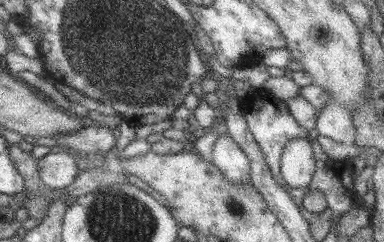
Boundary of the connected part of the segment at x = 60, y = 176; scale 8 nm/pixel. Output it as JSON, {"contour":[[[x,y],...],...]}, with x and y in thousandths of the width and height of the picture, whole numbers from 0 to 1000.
{"contour":[[[133,628],[104,661],[102,707],[122,769],[154,785],[190,764],[211,698],[190,645]]]}

